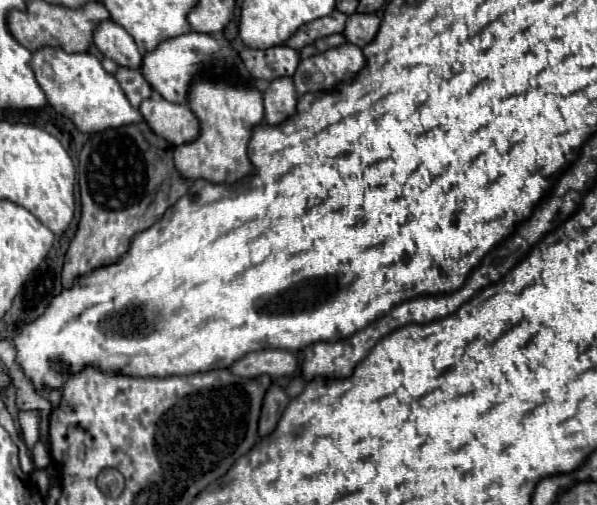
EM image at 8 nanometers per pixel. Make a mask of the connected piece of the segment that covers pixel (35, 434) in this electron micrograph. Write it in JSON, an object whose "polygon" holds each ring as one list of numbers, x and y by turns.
{"polygon":[[18,410,18,424,24,434,24,443,30,451,40,440,40,410]]}

